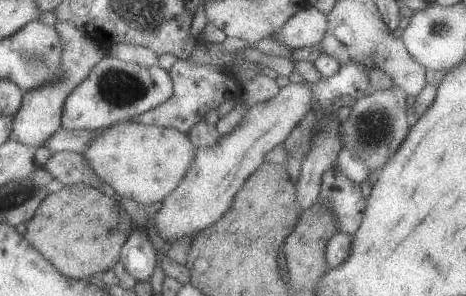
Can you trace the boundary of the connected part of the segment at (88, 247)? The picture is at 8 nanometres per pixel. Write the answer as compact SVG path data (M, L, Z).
M78 183L65 185L64 190L46 198L38 214L28 222L25 235L38 250L42 250L46 258L50 258L54 266L58 266L58 270L62 270L62 274L74 279L89 279L100 272L107 273L117 268L122 261L125 244L134 232L134 226L132 216L122 208L120 201L99 188Z

